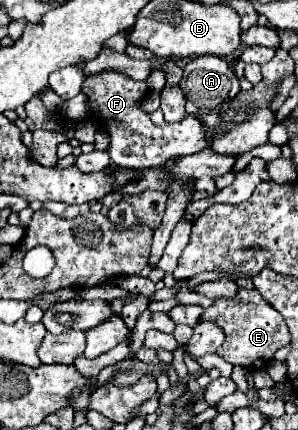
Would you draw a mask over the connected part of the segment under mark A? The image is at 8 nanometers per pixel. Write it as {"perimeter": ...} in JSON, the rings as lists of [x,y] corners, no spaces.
{"perimeter":[[[196,57],[186,63],[180,89],[186,95],[186,111],[200,115],[234,97],[240,85],[226,59]]]}

